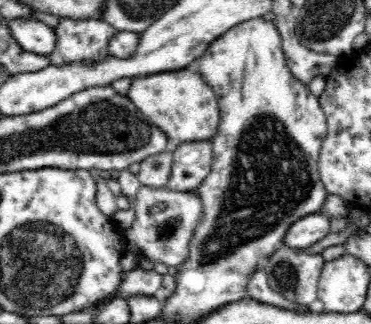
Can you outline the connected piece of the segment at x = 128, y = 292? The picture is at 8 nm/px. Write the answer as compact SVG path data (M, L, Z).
M137 266L135 270L131 270L131 272L124 273L122 276L122 284L119 286L119 290L117 290L117 294L111 296L110 299L114 297L121 297L121 298L129 298L134 295L148 295L154 296L157 290L161 288L164 280L163 274L158 274L155 270L144 270Z

